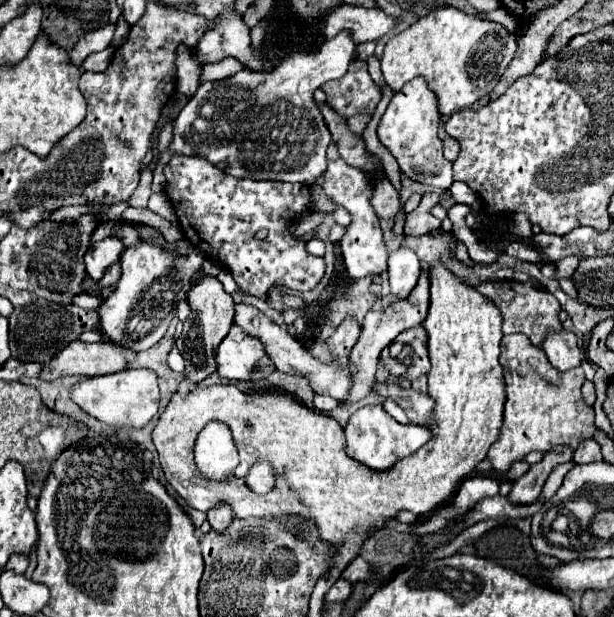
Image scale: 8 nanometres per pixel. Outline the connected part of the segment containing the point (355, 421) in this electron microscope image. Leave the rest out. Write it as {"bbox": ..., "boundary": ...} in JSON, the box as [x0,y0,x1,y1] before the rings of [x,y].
{"bbox":[344,405,430,471],"boundary":[[[366,405],[352,413],[348,425],[344,427],[344,435],[346,453],[374,471],[388,471],[388,467],[394,467],[400,459],[412,455],[430,441],[430,431],[424,425],[400,425],[382,409],[382,405]]]}

